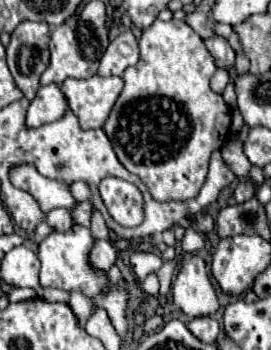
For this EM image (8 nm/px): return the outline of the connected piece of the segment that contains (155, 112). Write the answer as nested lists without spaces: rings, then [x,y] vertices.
[[[158,18],[150,28],[142,32],[140,60],[136,66],[124,72],[124,90],[104,124],[104,132],[110,138],[114,152],[124,168],[132,174],[138,174],[156,200],[186,202],[196,198],[208,174],[210,154],[228,142],[232,112],[224,98],[210,88],[210,78],[216,70],[216,62],[206,50],[204,40],[192,32],[184,20],[172,18],[164,22]]]

